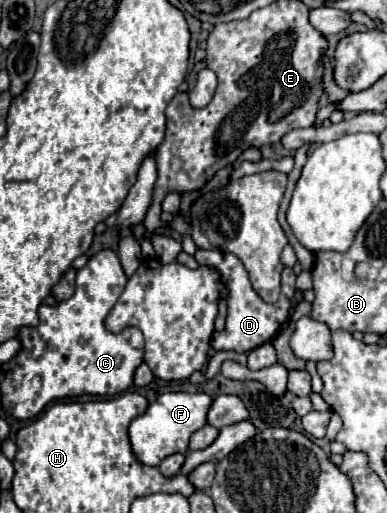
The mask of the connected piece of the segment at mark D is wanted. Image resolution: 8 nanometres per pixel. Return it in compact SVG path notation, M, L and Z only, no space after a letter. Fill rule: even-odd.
M196 250L194 254L196 262L198 264L204 264L204 266L212 266L212 268L218 268L220 274L222 274L222 282L228 286L230 290L230 296L228 296L228 318L226 318L226 328L224 332L216 332L212 336L212 346L216 350L234 350L234 352L250 352L254 350L256 346L262 346L264 342L270 342L280 326L288 320L288 314L290 314L290 300L294 296L294 290L296 290L296 276L292 272L292 268L284 268L282 270L282 290L280 290L280 298L278 302L274 304L268 304L264 302L256 290L252 288L250 280L248 280L248 274L246 274L246 268L244 264L240 262L240 258L236 258L232 252L222 252L222 250Z

